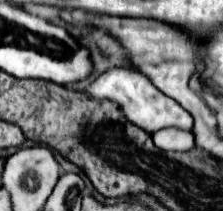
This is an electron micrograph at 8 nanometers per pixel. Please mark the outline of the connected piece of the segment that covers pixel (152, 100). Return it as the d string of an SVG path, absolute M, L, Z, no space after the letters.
M110 69L110 71L102 73L96 81L92 81L92 85L86 91L92 97L116 101L120 105L120 109L124 111L124 115L128 117L128 121L132 121L146 133L156 133L158 129L164 129L164 127L192 129L192 123L194 123L186 109L182 109L174 99L166 97L162 91L158 91L152 85L152 81L142 73L132 73L128 69Z

